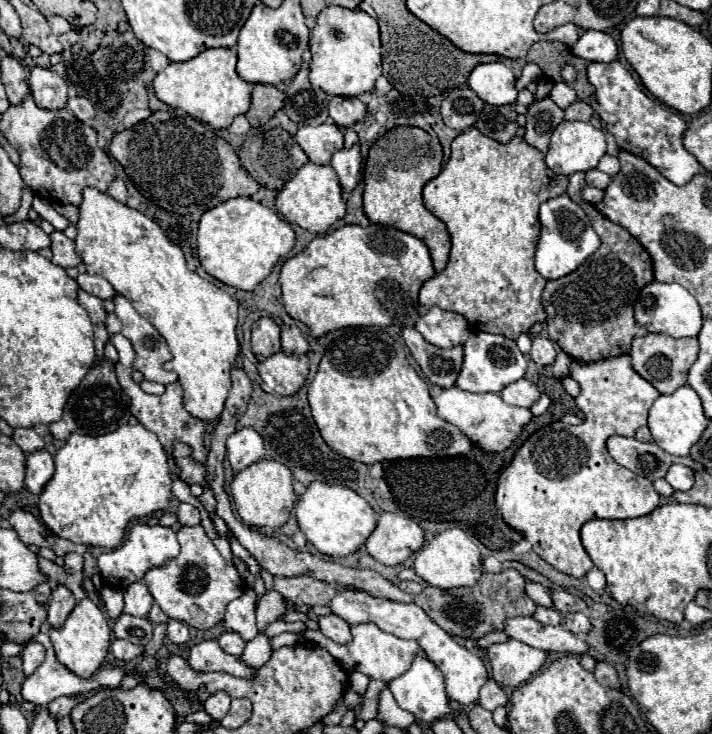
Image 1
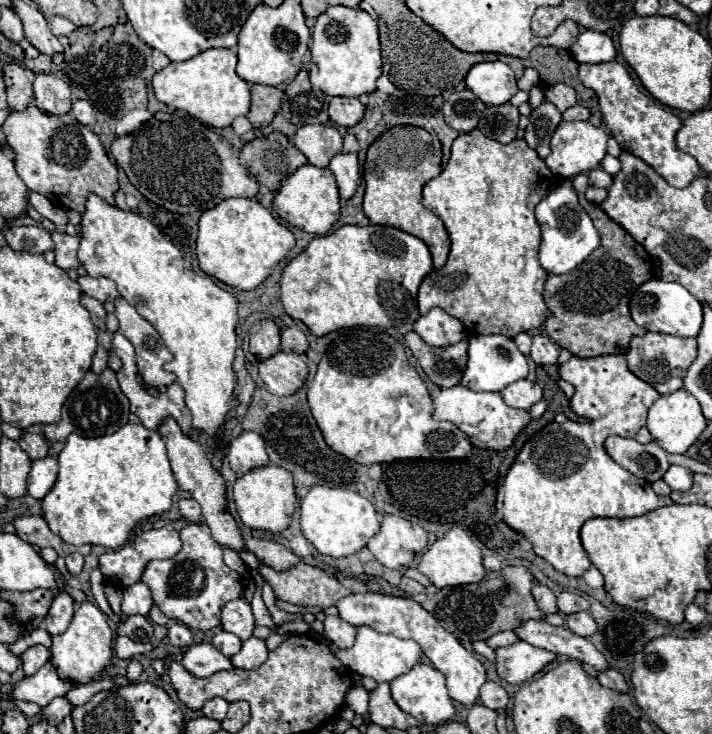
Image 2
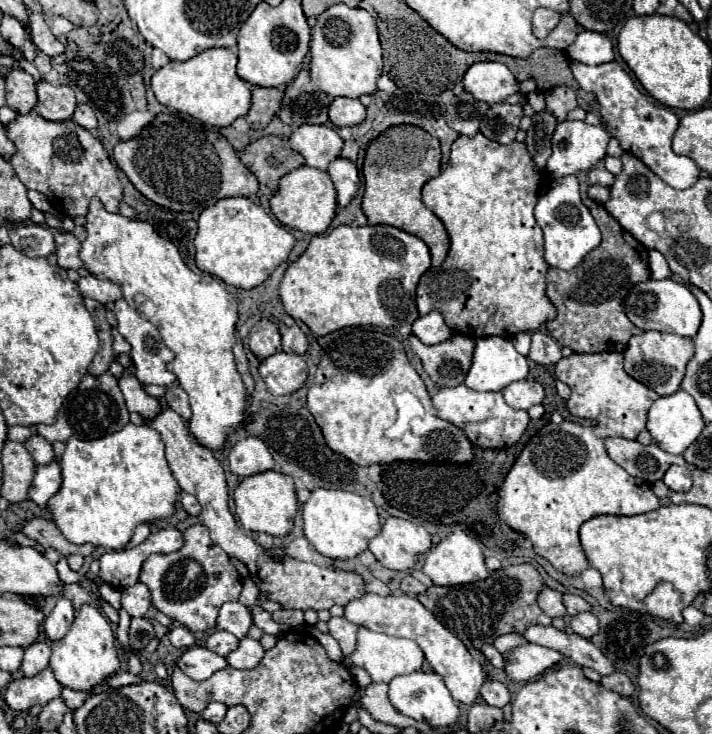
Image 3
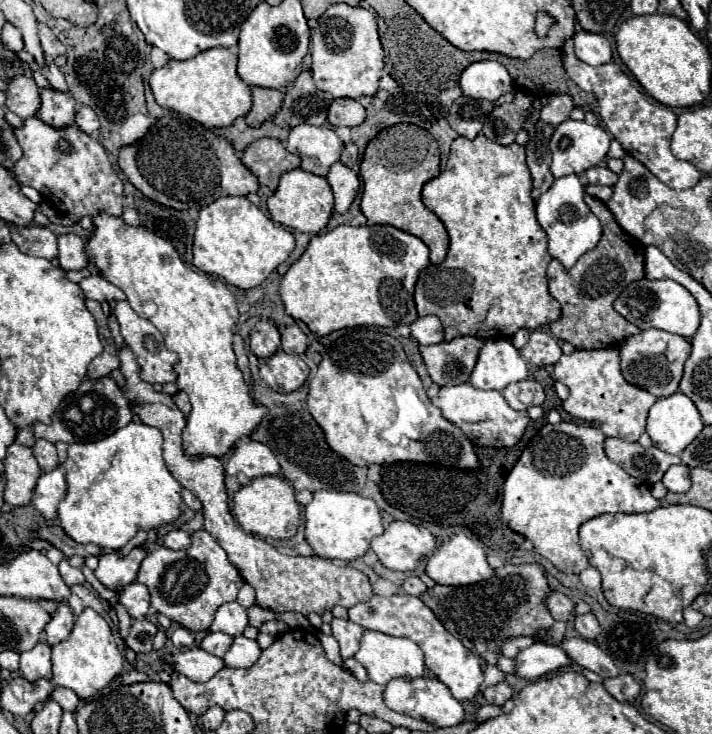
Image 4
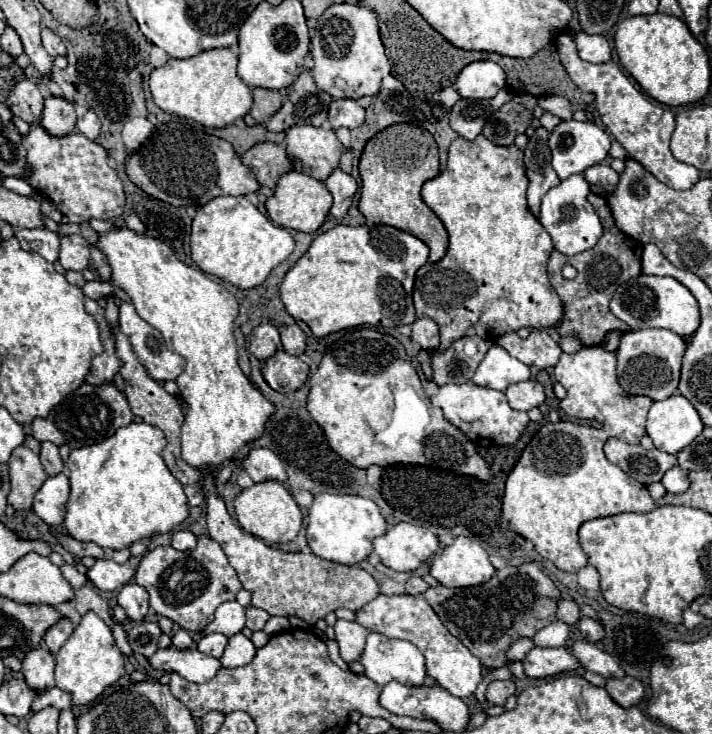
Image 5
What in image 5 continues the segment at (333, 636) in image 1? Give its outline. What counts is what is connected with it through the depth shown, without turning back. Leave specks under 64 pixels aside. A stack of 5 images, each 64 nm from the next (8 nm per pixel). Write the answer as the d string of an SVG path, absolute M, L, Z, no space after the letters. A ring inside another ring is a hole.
M336 620L336 642L340 646L340 656L344 662L352 662L360 658L360 650L364 648L364 638L368 636L368 630L356 622L348 620Z

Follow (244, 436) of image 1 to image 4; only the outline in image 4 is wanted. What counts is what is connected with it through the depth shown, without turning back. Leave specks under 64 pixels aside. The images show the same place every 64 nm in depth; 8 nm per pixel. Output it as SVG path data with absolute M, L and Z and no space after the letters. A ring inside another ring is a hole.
M242 440L236 444L226 462L226 474L236 476L240 472L246 474L248 478L258 478L266 474L278 474L280 464L276 462L268 446L264 446L262 442Z

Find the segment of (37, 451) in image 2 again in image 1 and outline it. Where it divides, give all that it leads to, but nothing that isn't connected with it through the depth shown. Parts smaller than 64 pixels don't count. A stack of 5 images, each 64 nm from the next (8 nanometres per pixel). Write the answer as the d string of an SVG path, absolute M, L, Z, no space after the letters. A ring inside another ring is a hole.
M14 428L12 440L24 450L24 452L32 452L44 446L44 440L32 430L32 428Z

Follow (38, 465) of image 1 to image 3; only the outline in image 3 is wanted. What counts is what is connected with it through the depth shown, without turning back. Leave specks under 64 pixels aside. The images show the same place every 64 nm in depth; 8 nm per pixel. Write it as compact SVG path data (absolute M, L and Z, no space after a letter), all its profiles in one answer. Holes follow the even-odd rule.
M52 460L50 464L36 466L28 498L34 500L38 506L46 508L48 498L52 494L56 494L58 488L60 488L60 466L58 466L56 460Z

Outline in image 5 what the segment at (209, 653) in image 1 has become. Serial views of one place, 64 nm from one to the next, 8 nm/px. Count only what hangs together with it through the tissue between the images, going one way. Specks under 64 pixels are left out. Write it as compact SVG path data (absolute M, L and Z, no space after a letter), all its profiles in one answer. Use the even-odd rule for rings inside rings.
M166 648L158 650L150 658L152 668L156 670L172 670L184 676L188 682L208 682L210 678L216 676L216 672L222 668L218 658L212 658L198 648L188 648L188 650L176 650L176 648Z

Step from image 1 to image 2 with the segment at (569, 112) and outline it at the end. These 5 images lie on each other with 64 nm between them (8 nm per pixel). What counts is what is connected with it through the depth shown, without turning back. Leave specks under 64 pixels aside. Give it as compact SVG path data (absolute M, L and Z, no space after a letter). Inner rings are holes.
M576 104L564 112L564 120L588 120L588 116L590 116L590 110L582 104Z

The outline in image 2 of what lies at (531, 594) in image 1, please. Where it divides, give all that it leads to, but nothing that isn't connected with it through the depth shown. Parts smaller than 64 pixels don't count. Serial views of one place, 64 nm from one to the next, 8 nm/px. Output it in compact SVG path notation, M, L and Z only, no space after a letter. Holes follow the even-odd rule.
M534 584L534 586L532 586L532 596L534 596L538 608L540 608L544 614L558 612L558 608L556 608L556 596L552 594L552 590L550 590L548 586Z

